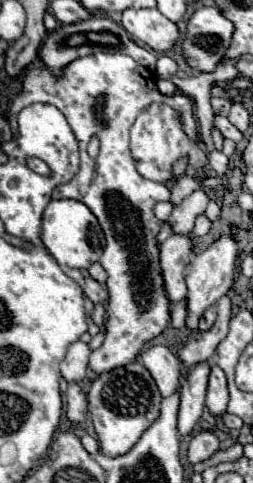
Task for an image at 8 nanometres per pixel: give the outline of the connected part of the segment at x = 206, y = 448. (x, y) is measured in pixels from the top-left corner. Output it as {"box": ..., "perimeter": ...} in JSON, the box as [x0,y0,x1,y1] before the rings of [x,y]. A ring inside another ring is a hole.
{"box":[187,431,219,463],"perimeter":[[[199,431],[197,435],[191,437],[189,449],[187,449],[187,459],[189,463],[199,463],[209,459],[215,451],[219,449],[219,439],[211,431]]]}

